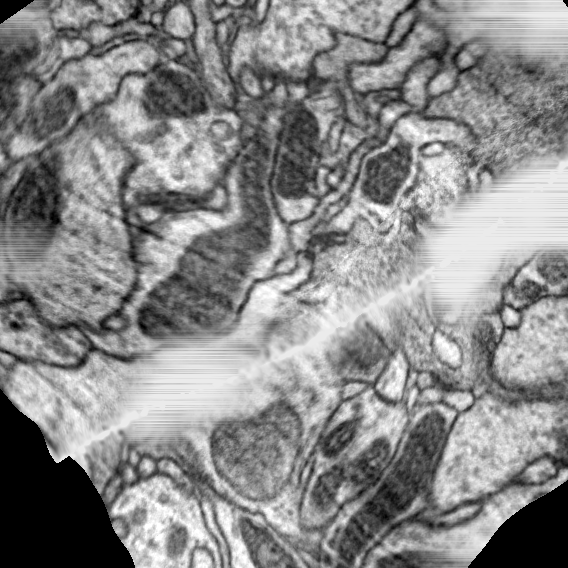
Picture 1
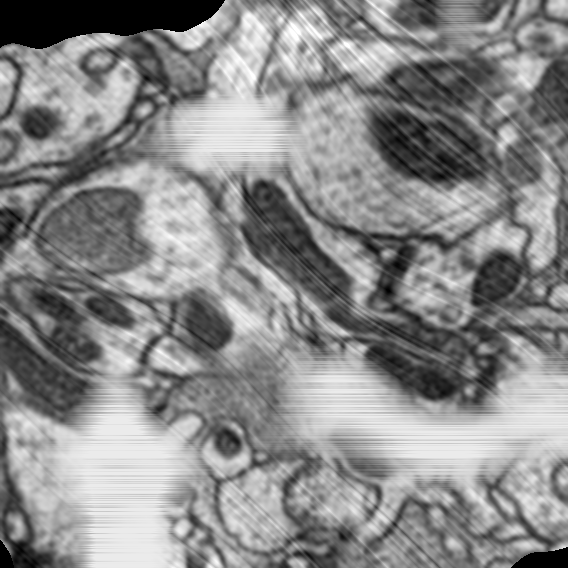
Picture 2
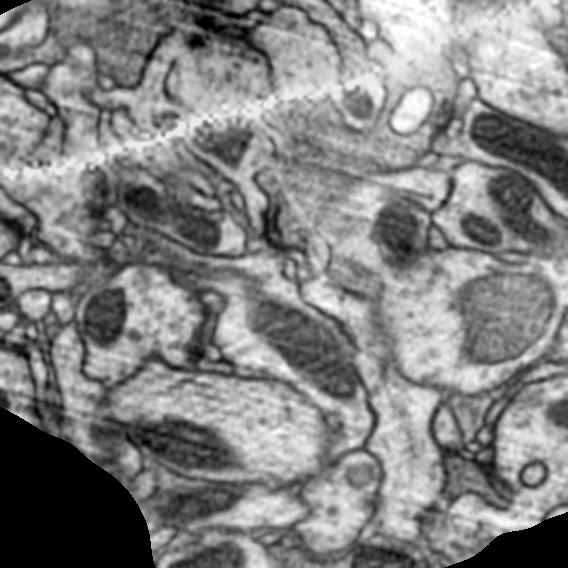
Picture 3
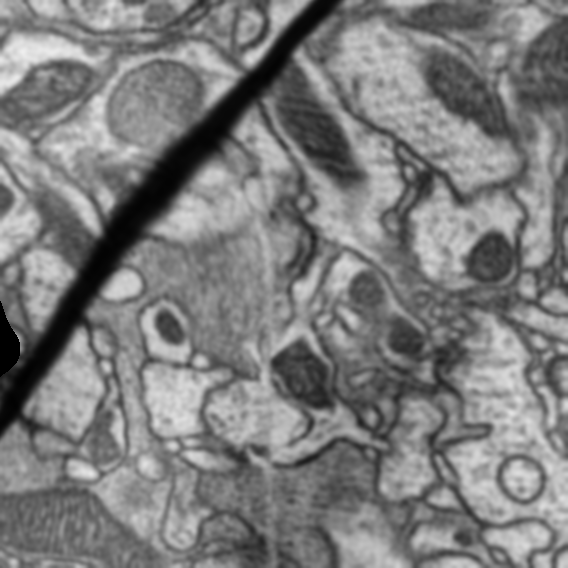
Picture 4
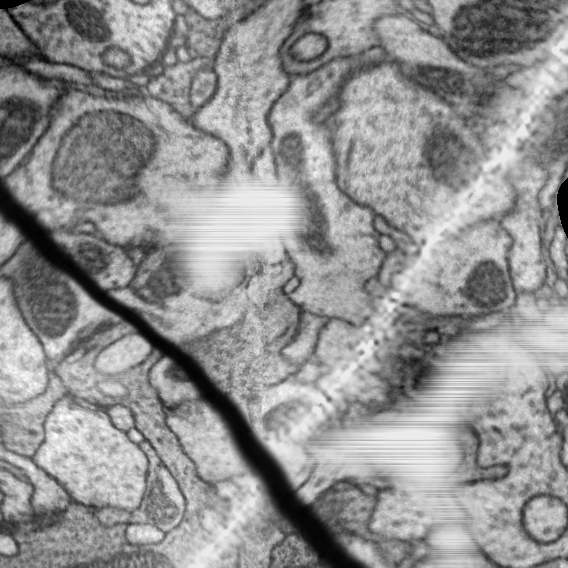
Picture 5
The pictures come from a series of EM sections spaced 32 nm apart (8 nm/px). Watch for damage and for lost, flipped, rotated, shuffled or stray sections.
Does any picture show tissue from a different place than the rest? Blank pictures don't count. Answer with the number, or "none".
none

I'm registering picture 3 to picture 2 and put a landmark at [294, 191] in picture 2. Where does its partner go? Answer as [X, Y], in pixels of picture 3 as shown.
[311, 398]

